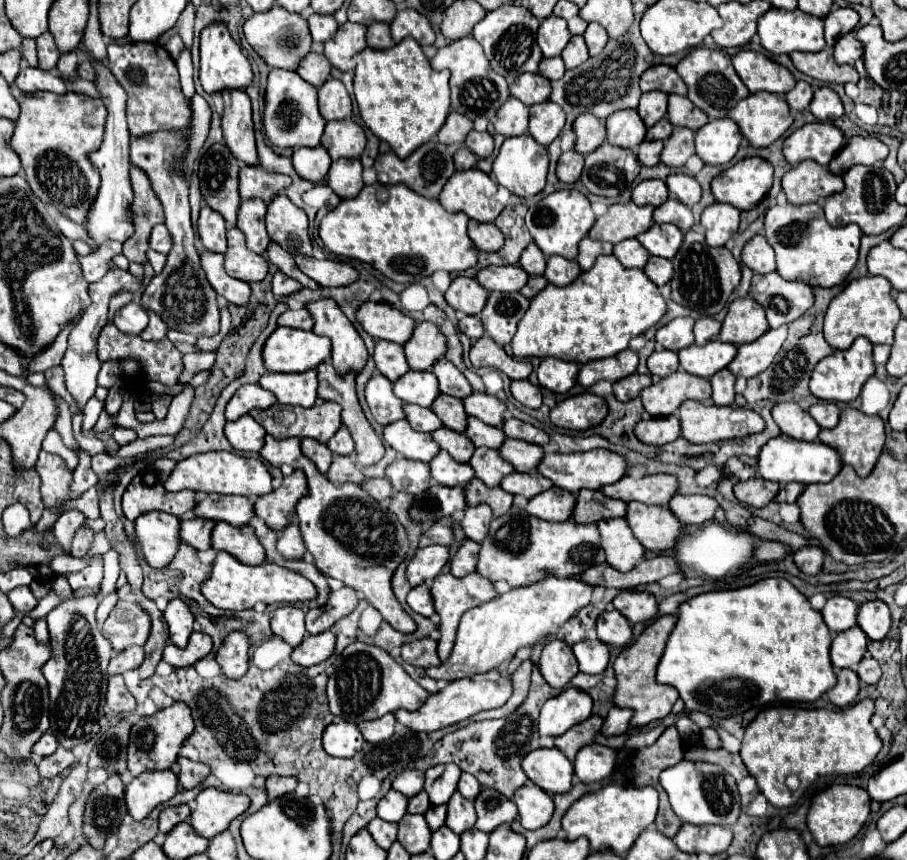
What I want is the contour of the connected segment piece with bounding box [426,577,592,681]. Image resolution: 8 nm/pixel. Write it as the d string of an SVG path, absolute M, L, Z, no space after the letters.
M574 577L568 579L544 579L542 583L526 585L522 589L512 589L496 599L468 609L456 633L456 641L448 661L438 667L428 667L426 675L432 679L462 679L478 673L492 671L504 661L512 659L520 649L532 647L542 641L552 629L568 621L578 609L586 607L592 597L592 587L586 587Z

